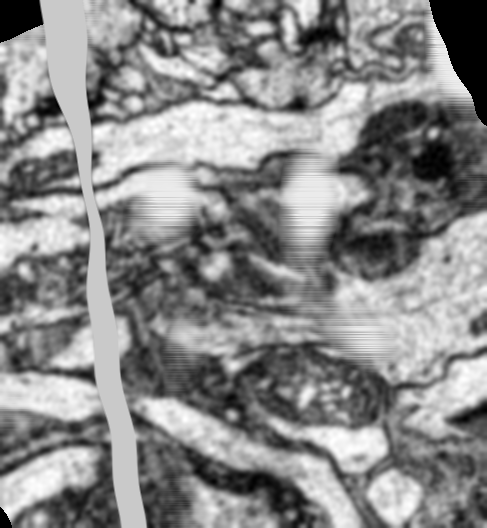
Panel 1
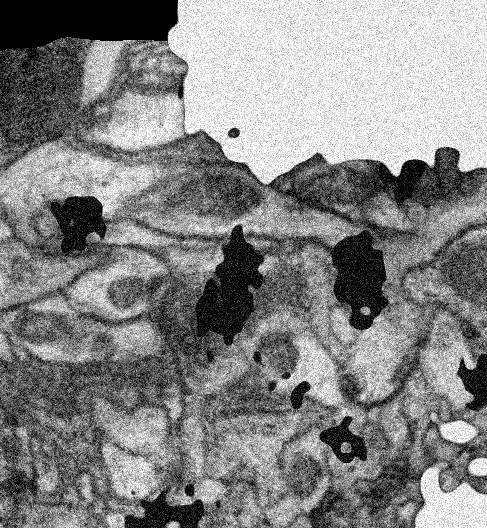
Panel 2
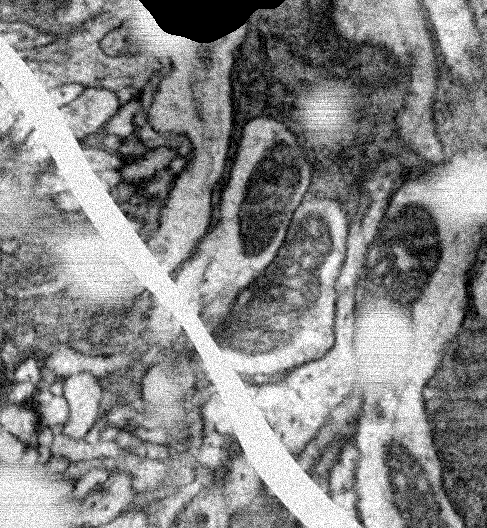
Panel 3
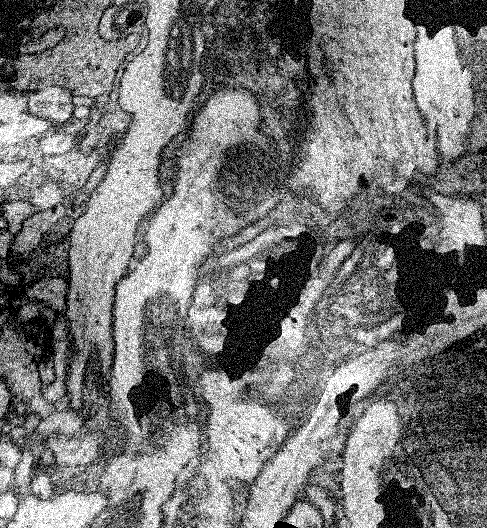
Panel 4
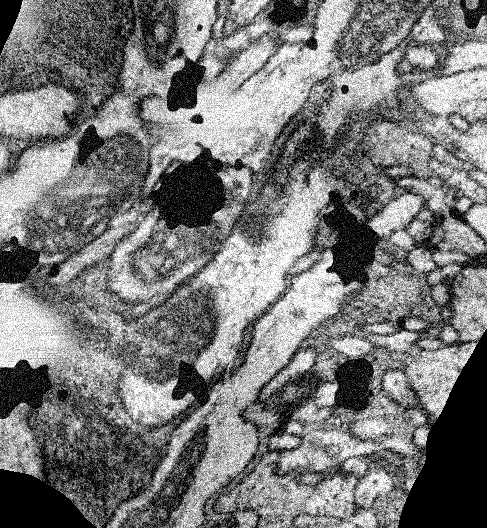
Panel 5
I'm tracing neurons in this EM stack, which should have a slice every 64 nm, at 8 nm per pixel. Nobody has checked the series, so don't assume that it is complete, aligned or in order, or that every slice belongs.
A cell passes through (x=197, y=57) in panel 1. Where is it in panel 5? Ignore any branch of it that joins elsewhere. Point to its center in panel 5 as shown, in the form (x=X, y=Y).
(x=353, y=346)

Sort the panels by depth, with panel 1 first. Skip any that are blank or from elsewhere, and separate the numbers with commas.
1, 4, 5, 3, 2

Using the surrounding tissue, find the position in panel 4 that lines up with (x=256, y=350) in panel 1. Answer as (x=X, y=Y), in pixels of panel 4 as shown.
(x=310, y=331)

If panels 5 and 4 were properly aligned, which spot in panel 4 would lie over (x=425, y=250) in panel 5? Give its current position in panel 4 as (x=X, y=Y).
(x=41, y=323)

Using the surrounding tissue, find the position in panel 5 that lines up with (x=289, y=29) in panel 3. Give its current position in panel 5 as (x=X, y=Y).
(x=73, y=489)

